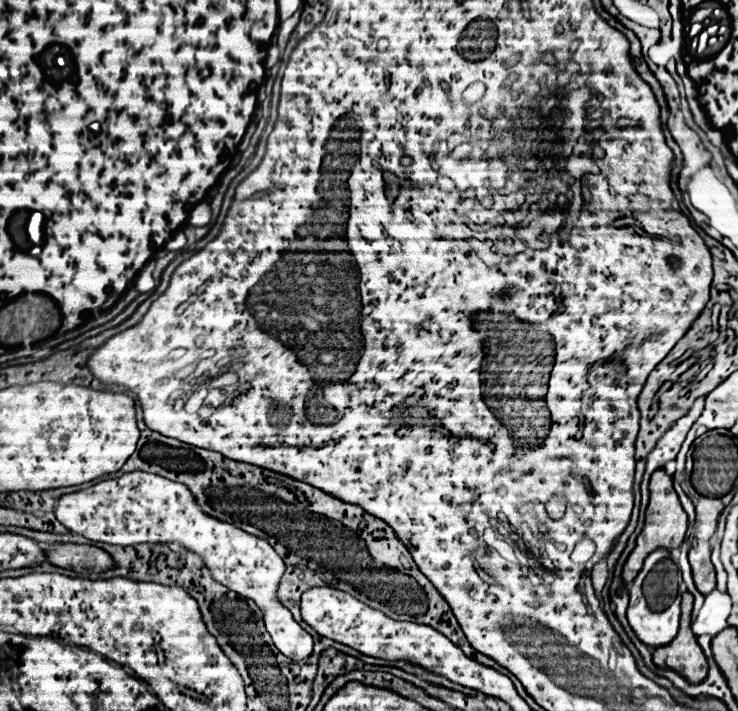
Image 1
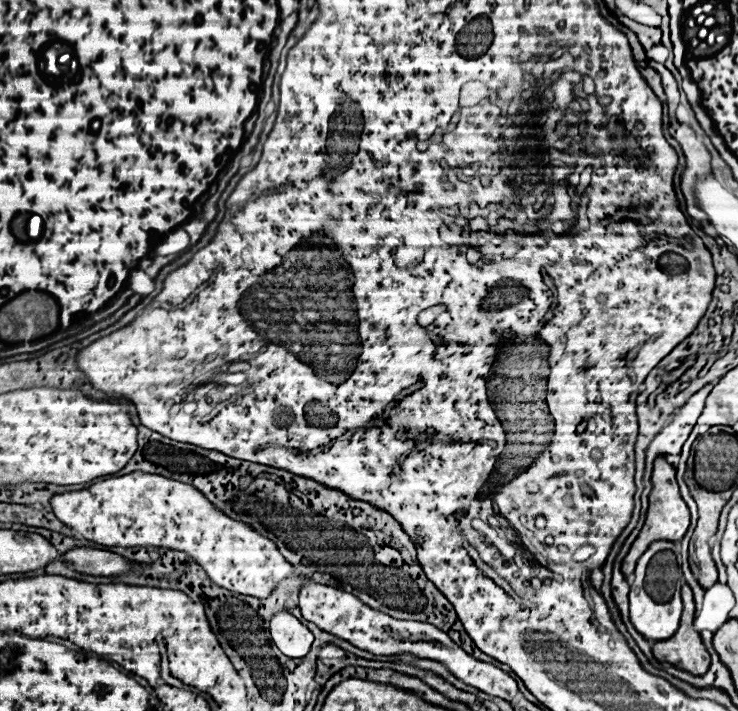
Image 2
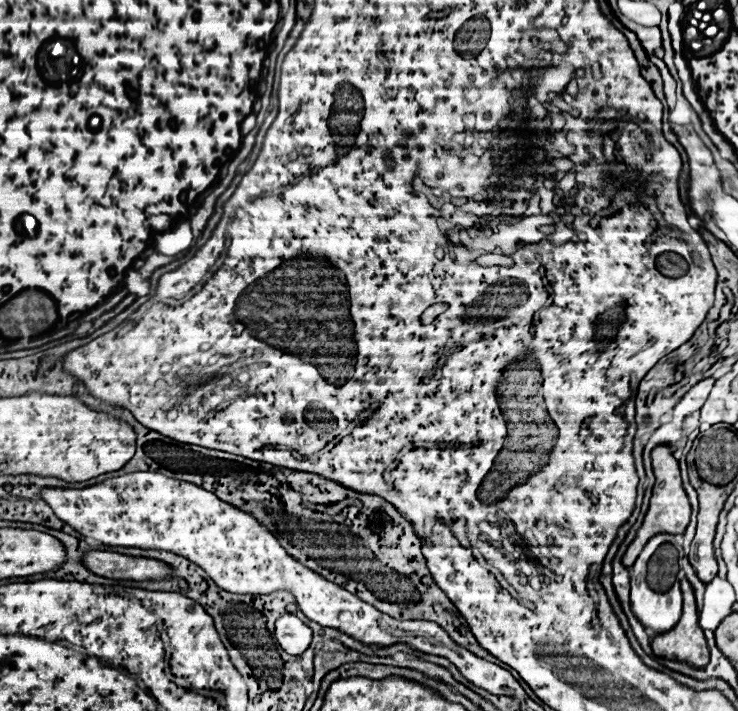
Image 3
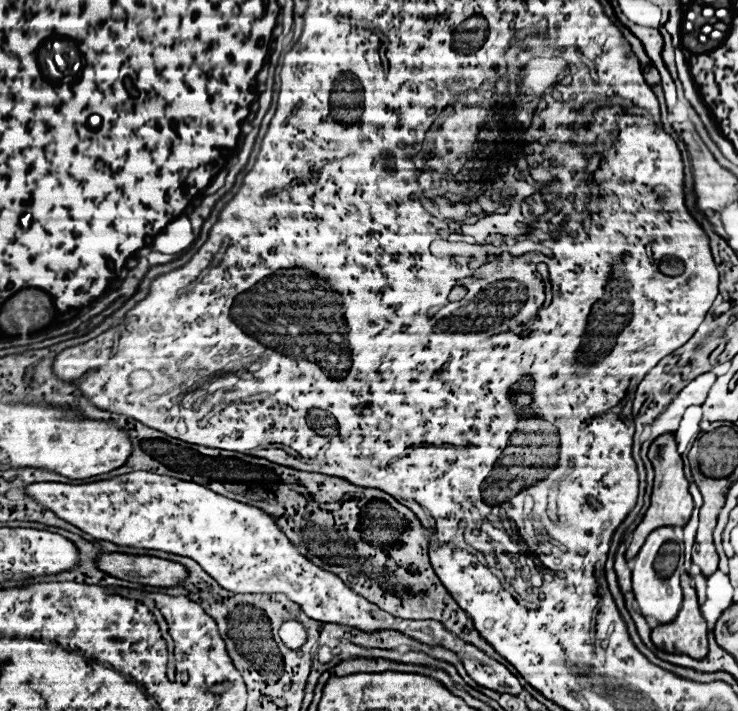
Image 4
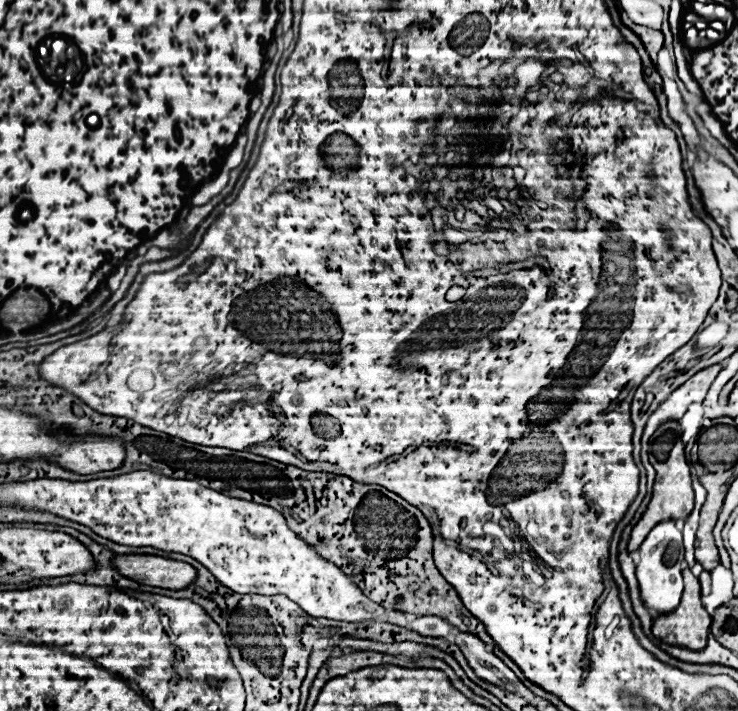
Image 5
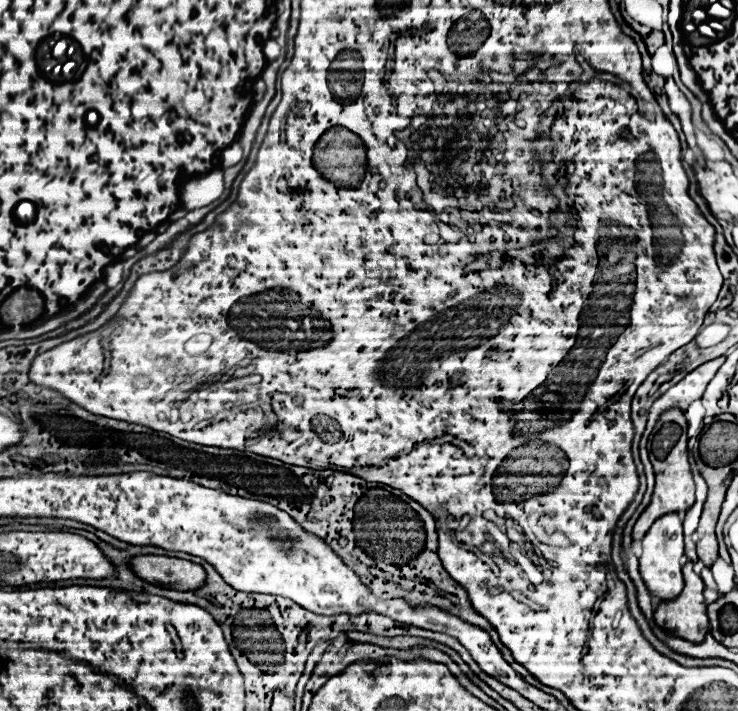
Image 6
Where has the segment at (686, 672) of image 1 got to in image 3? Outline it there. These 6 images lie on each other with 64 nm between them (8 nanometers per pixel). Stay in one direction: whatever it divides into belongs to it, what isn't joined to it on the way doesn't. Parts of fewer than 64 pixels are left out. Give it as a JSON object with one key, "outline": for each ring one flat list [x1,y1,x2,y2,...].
{"outline":[[686,578,680,584,682,584,682,594,684,594,682,616,674,628,654,636,652,650,656,656,664,656,670,660,682,660,682,662,702,668,708,662,710,652,706,646,704,630,698,624,694,590]]}

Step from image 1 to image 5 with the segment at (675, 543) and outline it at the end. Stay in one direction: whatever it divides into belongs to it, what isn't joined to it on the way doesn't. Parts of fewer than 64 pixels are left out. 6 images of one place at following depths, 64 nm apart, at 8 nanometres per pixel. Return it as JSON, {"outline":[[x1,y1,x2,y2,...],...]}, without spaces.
{"outline":[[667,421,658,428,651,438,651,441,654,441,668,431,677,434,676,444,672,446,672,450,668,452,668,456,666,456,664,460,656,460,650,456,650,464,656,468,656,482,654,482,653,485,652,500,650,500,646,512,642,514,640,522,638,522,638,524,634,526,634,530,632,530,632,538,630,538,630,544,628,544,628,550,630,550,630,552,636,550,636,548,642,544,644,536,646,536,660,520,670,520,670,518,674,518,674,520,678,520,678,518,686,520,688,514,690,514,692,508,694,508,694,490,692,490,690,466,689,463,686,462,686,456,684,456,684,444,682,444,682,440,679,436,680,430,681,425,679,421]]}

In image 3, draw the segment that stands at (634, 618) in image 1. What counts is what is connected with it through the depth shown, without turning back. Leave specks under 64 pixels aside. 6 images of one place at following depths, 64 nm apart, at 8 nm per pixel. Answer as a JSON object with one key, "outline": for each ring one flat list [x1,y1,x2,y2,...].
{"outline":[[660,532,656,536,652,536,648,540,648,544,644,546,644,550,640,552,638,560,634,562,632,566,632,594,630,594,630,600,632,600,632,606,634,606,634,614,636,618,652,632,666,632,668,628,672,628,672,624,676,624,676,620,680,618,680,608,682,608,682,592,678,588,678,580,672,584,672,588,668,592,656,592,648,586,648,562,652,558,652,554,658,550,658,546,662,544,674,544,674,542,682,542,682,536,680,534,666,534,666,532]]}

